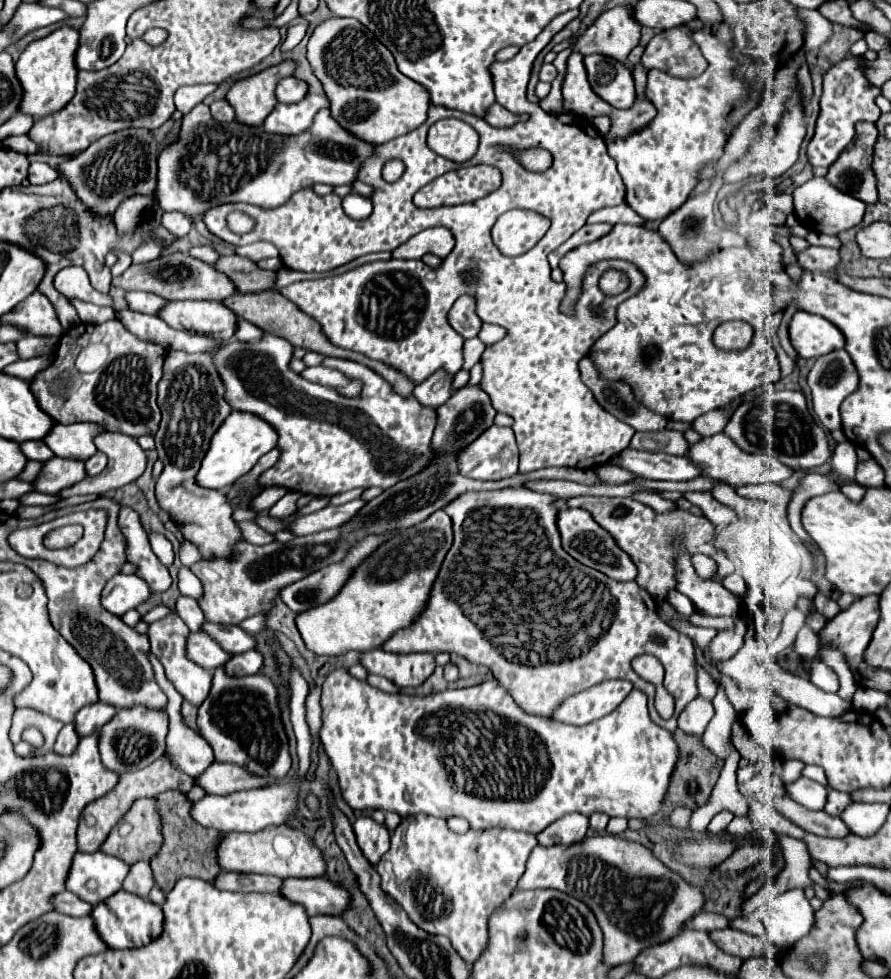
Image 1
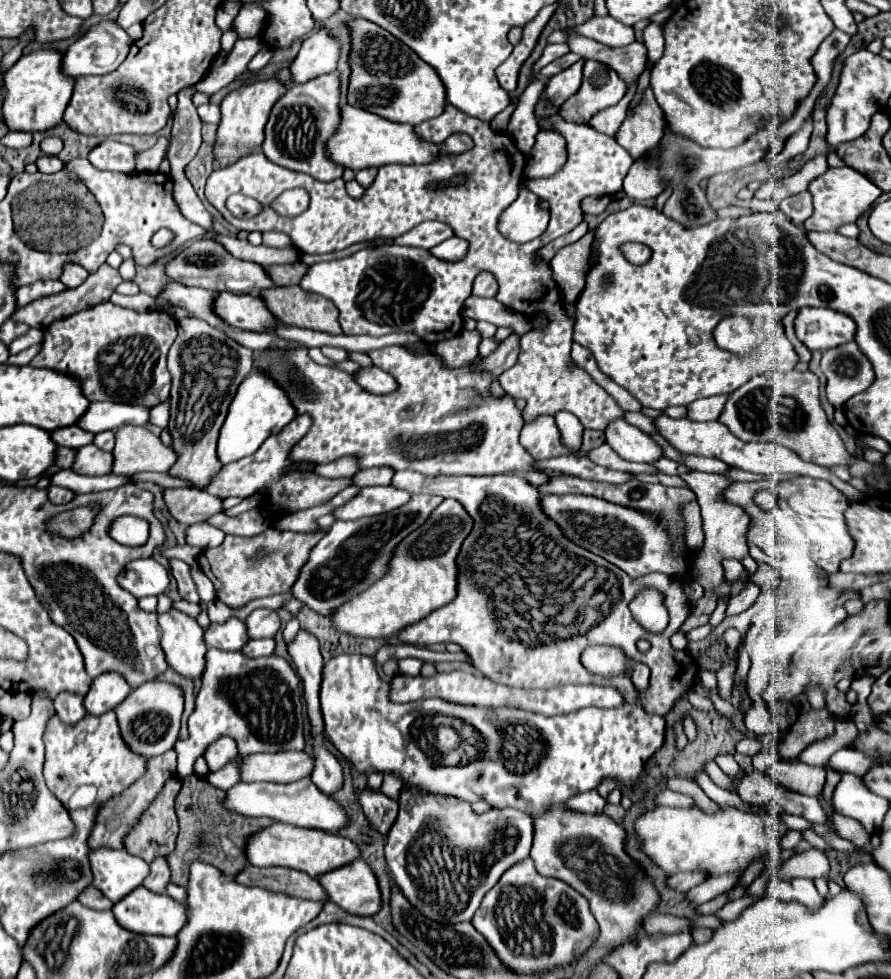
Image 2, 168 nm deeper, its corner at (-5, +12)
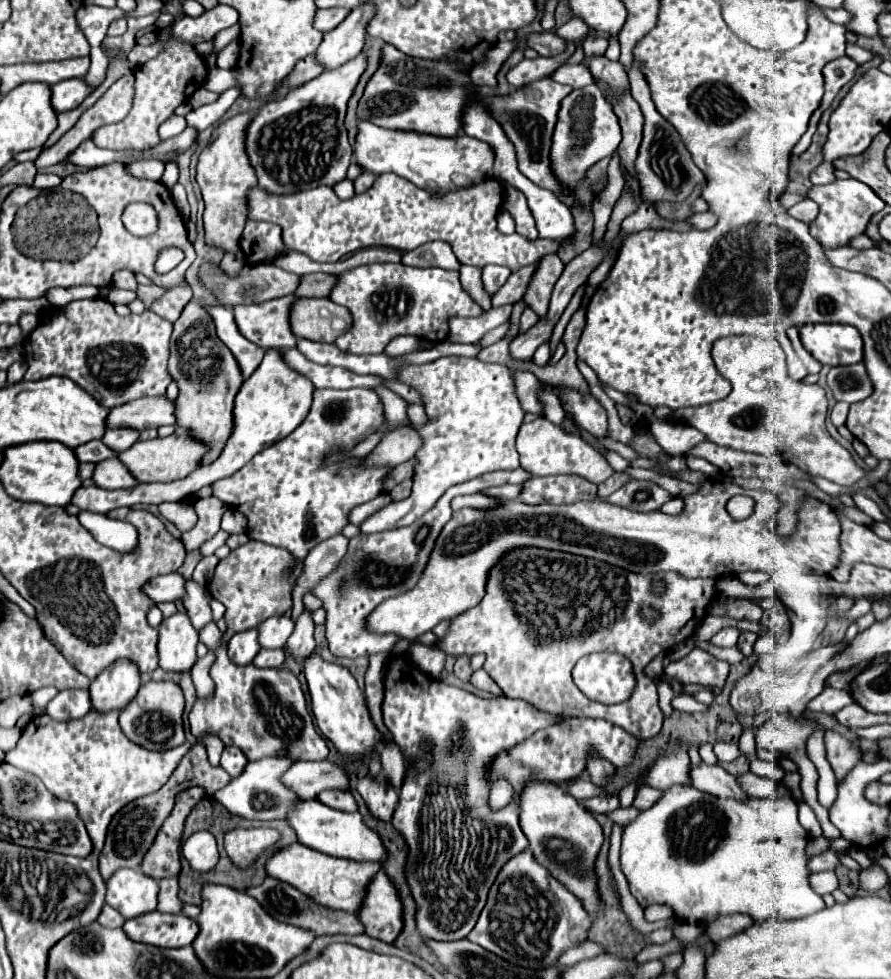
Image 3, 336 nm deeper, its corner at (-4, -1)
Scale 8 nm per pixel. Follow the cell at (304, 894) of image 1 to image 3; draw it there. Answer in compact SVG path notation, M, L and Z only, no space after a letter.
M378 871L368 883L356 917L366 935L386 943L392 943L402 931L402 905L396 897L396 889L392 889L392 881L388 881L384 871Z

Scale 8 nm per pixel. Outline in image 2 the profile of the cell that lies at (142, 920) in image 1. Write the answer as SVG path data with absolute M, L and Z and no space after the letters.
M137 888L113 906L117 922L137 934L177 936L185 926L187 908L167 894L155 894L147 888Z

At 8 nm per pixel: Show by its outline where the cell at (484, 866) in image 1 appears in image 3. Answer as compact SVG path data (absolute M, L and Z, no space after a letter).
M400 655L390 657L386 667L382 713L384 725L404 751L406 761L420 753L422 739L434 745L432 769L420 773L420 777L412 777L408 769L392 817L392 825L408 845L404 873L416 903L416 927L426 939L464 939L474 929L500 869L528 849L516 805L490 811L484 767L492 761L492 755L528 739L538 729L554 725L560 715L536 709L524 699L484 699L446 685L420 673Z

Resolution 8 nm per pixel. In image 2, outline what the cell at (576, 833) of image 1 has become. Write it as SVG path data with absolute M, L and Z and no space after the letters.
M595 790L593 792L583 792L583 794L577 794L573 798L569 798L565 802L567 808L573 808L577 812L603 812L603 806L607 804L605 798L601 798Z

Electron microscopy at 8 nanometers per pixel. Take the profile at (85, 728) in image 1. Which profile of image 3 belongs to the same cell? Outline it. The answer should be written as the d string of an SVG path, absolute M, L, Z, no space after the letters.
M120 659L112 663L104 673L100 673L90 683L90 703L96 713L122 711L140 689L140 673L138 669Z

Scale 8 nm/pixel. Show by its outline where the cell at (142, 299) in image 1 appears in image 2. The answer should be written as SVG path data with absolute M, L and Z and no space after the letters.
M177 282L167 284L167 288L159 294L161 298L165 298L167 302L171 302L173 306L179 306L183 310L187 310L191 316L197 316L205 322L209 322L215 328L229 328L229 324L225 324L213 310L213 302L217 298L217 292L209 292L203 288L189 288Z

